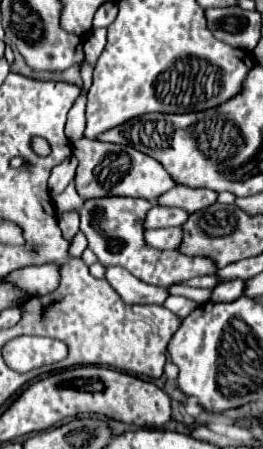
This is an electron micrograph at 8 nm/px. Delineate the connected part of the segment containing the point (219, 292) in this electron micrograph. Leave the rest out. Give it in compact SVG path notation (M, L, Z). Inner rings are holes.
M231 280L231 282L223 282L219 286L213 288L211 292L211 302L233 302L235 298L239 298L243 294L243 286L245 280Z

